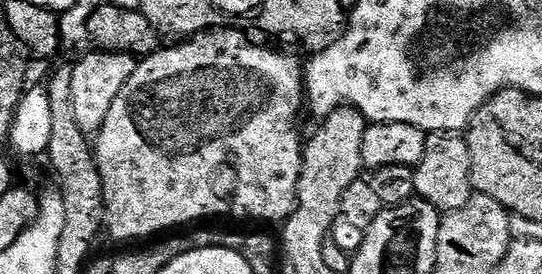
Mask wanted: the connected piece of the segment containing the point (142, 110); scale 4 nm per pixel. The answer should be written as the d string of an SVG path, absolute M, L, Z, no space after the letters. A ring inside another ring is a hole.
M223 29L203 30L175 44L179 46L164 45L154 54L142 59L136 65L129 84L121 88L121 96L113 100L113 108L109 108L109 116L105 116L105 124L94 139L95 165L98 166L103 181L105 230L123 242L131 242L134 238L151 238L162 230L171 230L174 226L185 225L186 222L199 222L202 218L213 217L214 214L232 214L235 218L260 218L263 222L279 224L295 211L305 145L304 139L299 139L299 126L295 123L295 117L305 110L304 63L299 63L295 54L270 50L267 46L250 42L239 30Z

